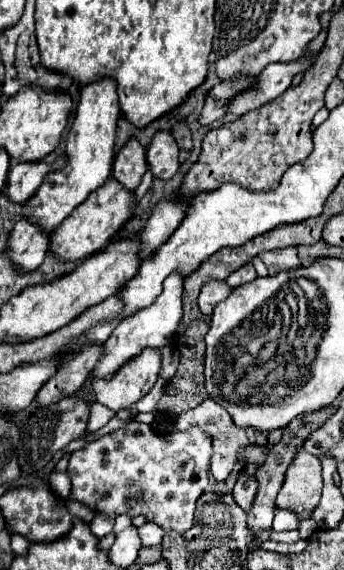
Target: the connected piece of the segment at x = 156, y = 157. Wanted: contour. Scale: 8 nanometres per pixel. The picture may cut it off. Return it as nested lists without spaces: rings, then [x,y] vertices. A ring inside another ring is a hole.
[[[158,132],[146,152],[146,162],[154,178],[170,180],[178,170],[178,146],[170,132]]]

